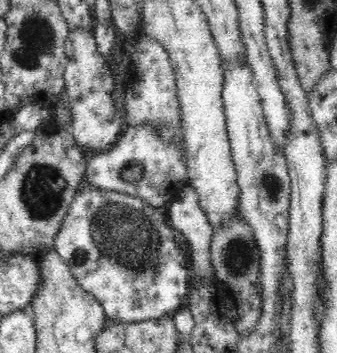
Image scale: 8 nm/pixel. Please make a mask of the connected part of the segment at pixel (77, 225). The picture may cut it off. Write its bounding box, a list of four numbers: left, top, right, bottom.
[55,179,191,323]

